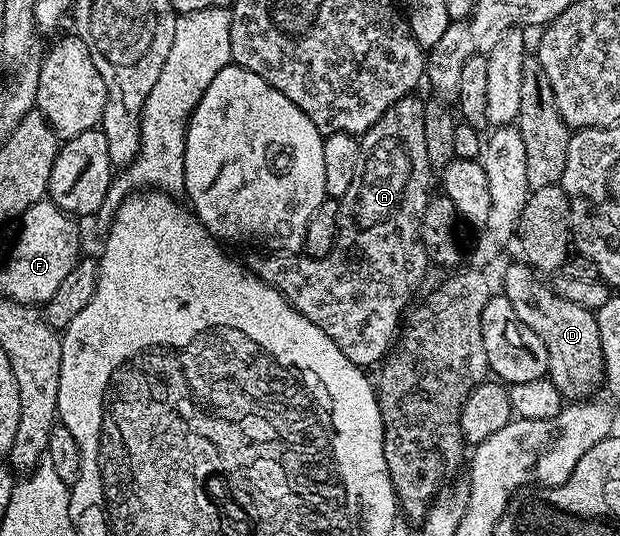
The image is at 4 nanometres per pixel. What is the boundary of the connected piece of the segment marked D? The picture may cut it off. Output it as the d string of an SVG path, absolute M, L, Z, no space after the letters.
M519 261L515 263L503 275L502 294L507 296L508 301L513 305L513 309L517 309L517 317L521 317L521 321L525 321L525 325L529 325L529 329L533 329L533 333L537 333L537 337L541 337L541 341L545 341L545 353L547 354L547 374L546 378L551 380L553 385L557 385L557 389L563 394L564 400L579 401L584 398L583 395L583 375L587 375L591 371L591 367L595 369L603 366L603 350L601 349L601 341L599 340L599 321L598 318L589 309L581 309L581 305L573 305L573 301L565 301L554 289L545 288L539 284L540 276L527 265L526 262Z

